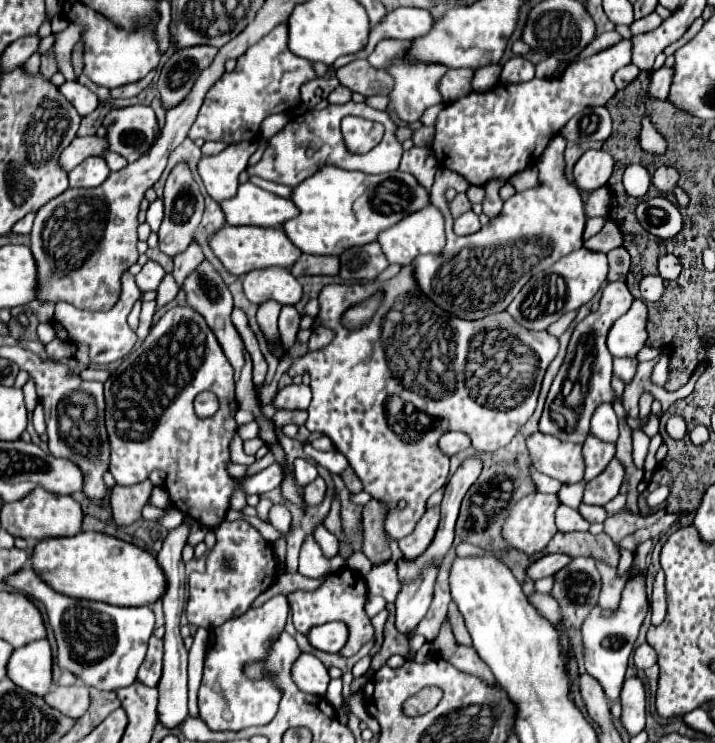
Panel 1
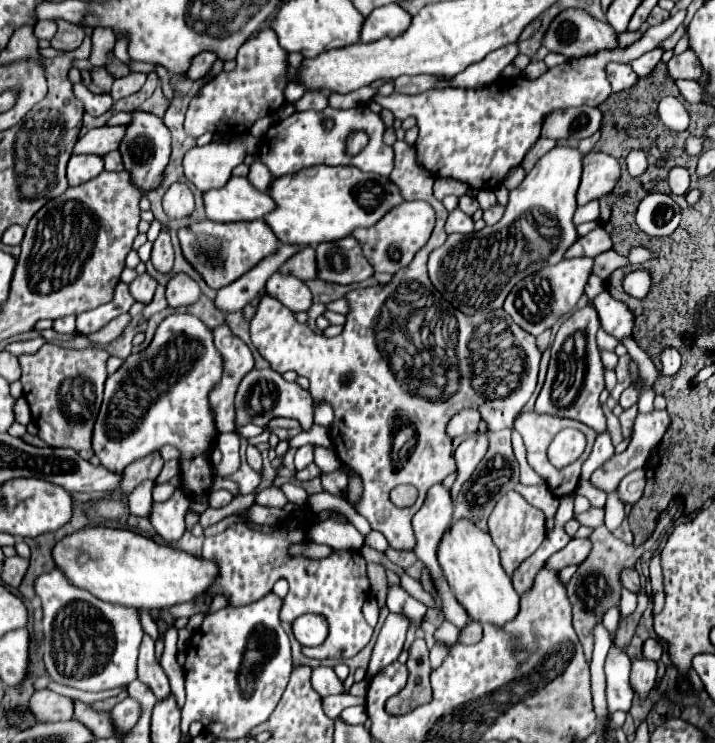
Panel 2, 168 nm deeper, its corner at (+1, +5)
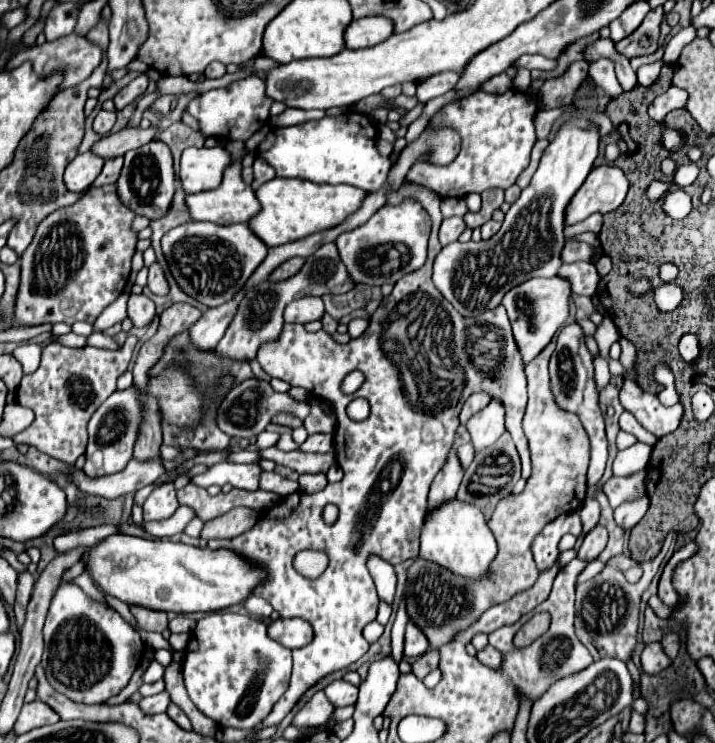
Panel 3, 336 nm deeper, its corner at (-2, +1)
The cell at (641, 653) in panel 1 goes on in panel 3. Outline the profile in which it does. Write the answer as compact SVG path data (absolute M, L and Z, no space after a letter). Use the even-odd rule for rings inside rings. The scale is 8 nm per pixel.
M669 631L667 635L663 635L661 645L665 647L665 653L667 653L671 659L675 659L677 653L679 653L679 647L681 647L681 637L679 637L679 633L677 633L677 631Z

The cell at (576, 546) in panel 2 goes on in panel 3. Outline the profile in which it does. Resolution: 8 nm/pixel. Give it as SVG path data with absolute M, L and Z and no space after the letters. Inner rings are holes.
M597 523L597 525L585 535L583 545L581 545L577 557L579 557L579 559L589 559L589 561L593 561L593 559L599 557L599 553L605 549L605 545L607 545L607 529L605 529L601 523Z

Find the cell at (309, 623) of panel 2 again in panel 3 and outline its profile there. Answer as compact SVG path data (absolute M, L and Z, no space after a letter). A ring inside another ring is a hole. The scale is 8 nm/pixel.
M277 619L267 623L267 633L271 639L277 639L287 649L297 649L309 643L313 629L303 619Z

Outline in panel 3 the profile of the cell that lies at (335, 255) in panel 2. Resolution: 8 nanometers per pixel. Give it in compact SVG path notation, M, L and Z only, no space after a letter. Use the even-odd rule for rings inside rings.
M325 243L311 257L305 259L305 265L293 277L283 279L279 283L271 283L265 279L245 291L245 297L239 301L237 313L235 313L231 325L227 327L223 339L215 347L215 355L229 357L235 361L253 361L263 343L271 343L271 341L279 339L283 323L285 323L283 311L293 299L301 299L307 295L323 297L327 293L341 295L341 293L351 291L353 287L355 287L355 283L349 281L345 267L341 267L341 259L337 255L335 243Z

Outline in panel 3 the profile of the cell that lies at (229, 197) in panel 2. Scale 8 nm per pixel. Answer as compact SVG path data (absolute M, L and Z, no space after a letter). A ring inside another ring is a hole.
M241 157L233 159L225 171L223 171L223 181L219 187L209 189L209 191L201 191L195 195L187 195L185 203L189 209L189 215L193 221L209 221L209 223L217 223L217 225L233 225L233 223L247 223L257 209L261 207L255 191L251 189L251 185L247 185L241 177Z

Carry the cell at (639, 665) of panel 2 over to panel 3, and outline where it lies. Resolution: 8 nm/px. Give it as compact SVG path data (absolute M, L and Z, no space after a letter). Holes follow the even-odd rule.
M659 641L649 643L649 645L645 647L643 655L641 655L641 665L643 665L643 669L645 669L647 673L651 673L651 675L663 671L669 663L671 663L671 659L665 655L665 651L663 651L663 647L661 647Z

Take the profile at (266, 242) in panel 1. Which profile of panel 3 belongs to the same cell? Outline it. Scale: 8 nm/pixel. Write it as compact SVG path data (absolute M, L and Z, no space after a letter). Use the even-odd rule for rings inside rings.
M197 221L183 223L165 233L161 237L161 249L181 291L209 309L231 301L267 255L267 247L247 225L213 225Z

